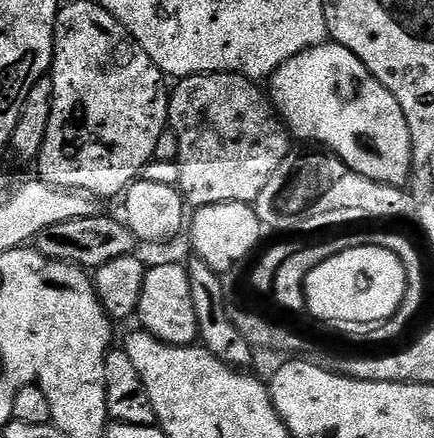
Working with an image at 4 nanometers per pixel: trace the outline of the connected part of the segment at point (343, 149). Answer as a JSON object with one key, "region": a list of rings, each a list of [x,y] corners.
{"region":[[[335,43],[316,45],[282,63],[282,67],[272,74],[270,84],[270,100],[293,138],[301,137],[304,143],[319,143],[358,171],[358,175],[371,181],[397,187],[409,184],[412,176],[412,140],[410,127],[406,127],[406,115],[402,115],[398,99],[394,99],[394,95],[390,95],[390,91],[386,91],[386,87],[382,87],[370,71],[366,71],[366,63],[362,63],[354,51],[346,51],[346,47]]]}

